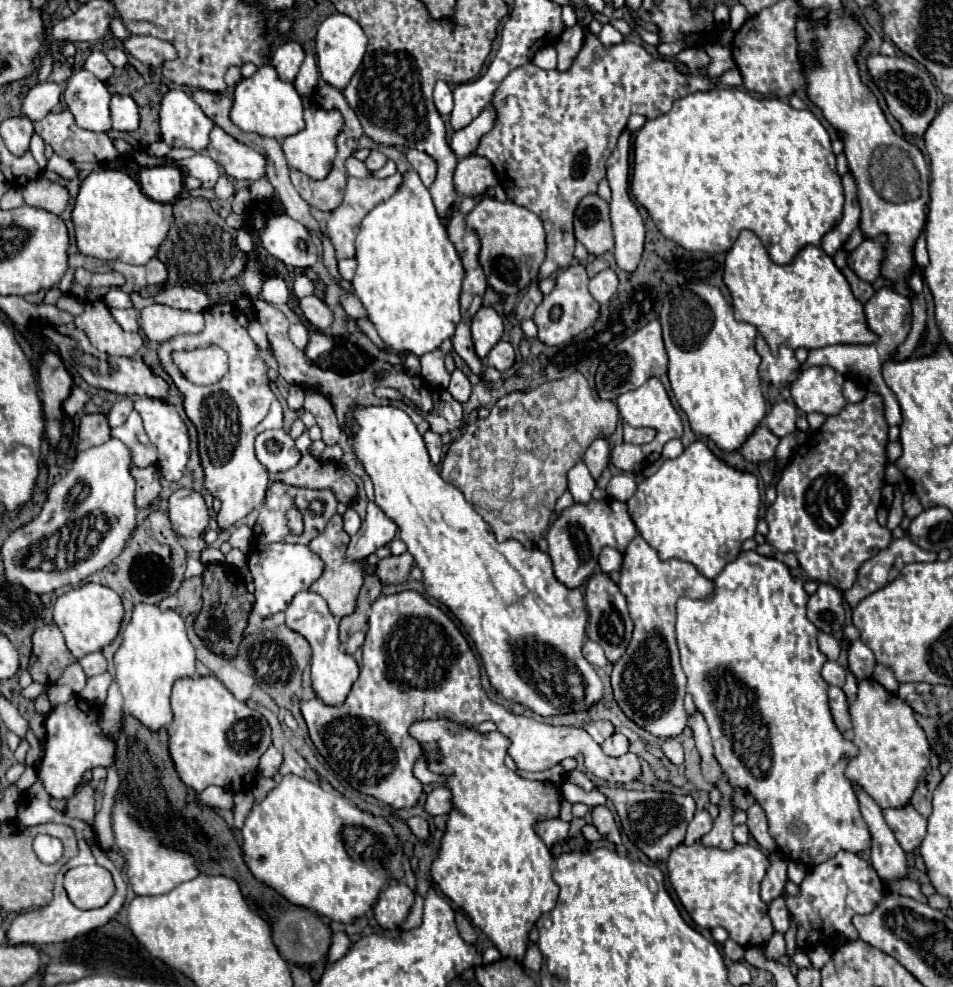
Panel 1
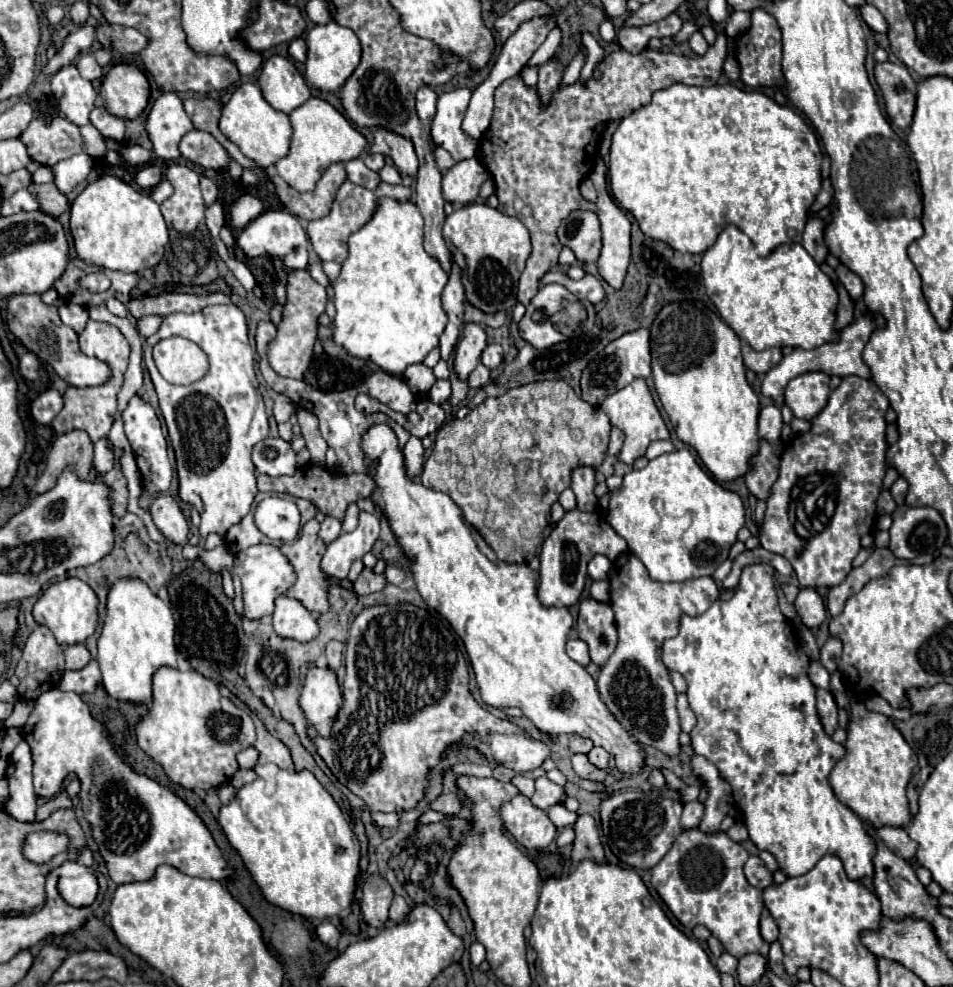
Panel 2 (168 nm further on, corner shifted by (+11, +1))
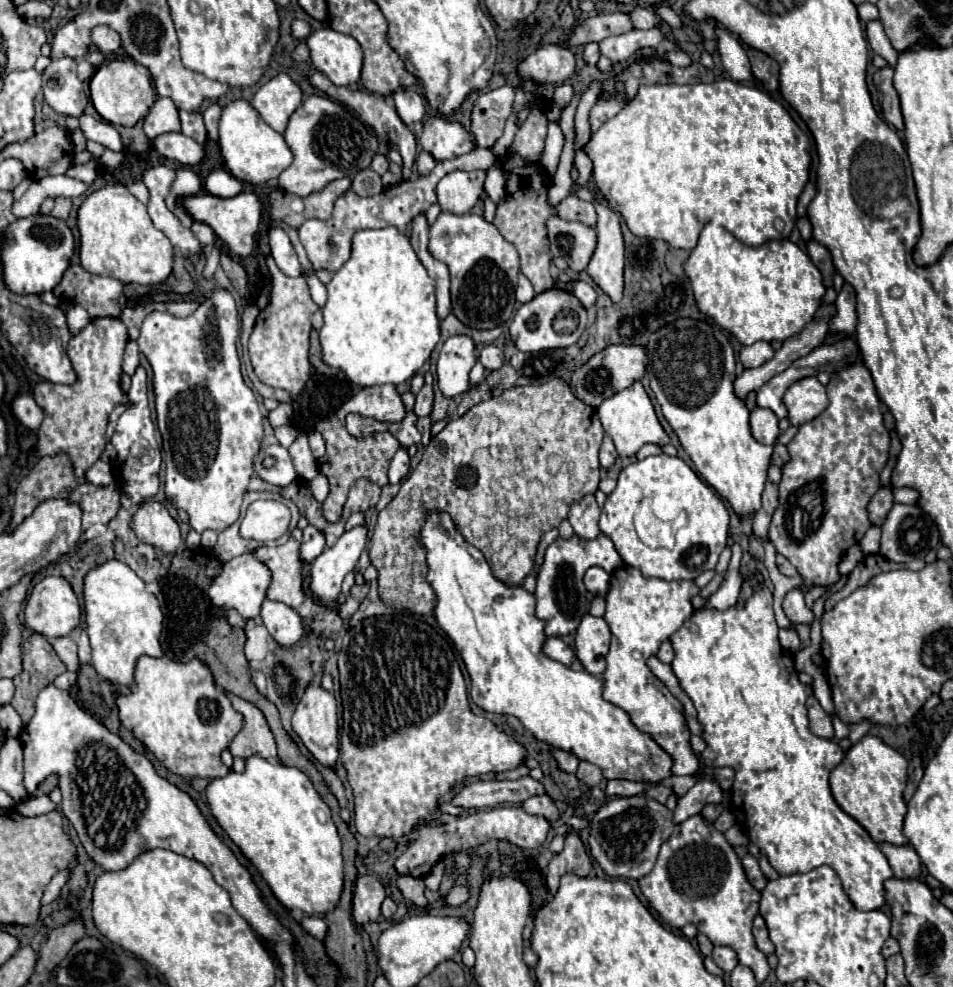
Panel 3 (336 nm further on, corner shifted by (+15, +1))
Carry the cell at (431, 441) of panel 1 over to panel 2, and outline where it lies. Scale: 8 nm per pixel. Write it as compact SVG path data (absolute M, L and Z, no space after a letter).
M410 437L408 443L404 445L404 467L406 467L406 475L408 477L418 477L422 473L422 465L424 465L424 447L420 443L418 437Z

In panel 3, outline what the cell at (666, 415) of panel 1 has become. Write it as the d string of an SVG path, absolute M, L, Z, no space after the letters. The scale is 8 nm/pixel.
M636 381L634 385L630 385L624 391L618 391L616 395L604 399L602 405L596 409L596 413L598 413L600 421L602 421L604 431L612 437L612 441L616 445L616 451L618 451L618 455L622 459L634 457L638 453L638 449L642 445L646 445L646 443L656 443L656 445L670 443L670 437L662 429L656 413L654 413L652 401L650 401L650 397L644 391L644 387L642 387L640 381Z

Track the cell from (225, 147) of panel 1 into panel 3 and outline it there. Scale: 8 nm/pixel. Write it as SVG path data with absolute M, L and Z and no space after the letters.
M164 133L154 139L154 147L160 155L180 161L182 165L196 165L204 157L204 147L198 145L192 137L182 133Z

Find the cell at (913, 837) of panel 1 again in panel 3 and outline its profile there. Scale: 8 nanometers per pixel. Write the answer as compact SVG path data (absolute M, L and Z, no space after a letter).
M878 843L880 851L886 855L894 877L906 879L906 877L918 877L920 875L920 857L916 855L912 845L890 845L890 843Z

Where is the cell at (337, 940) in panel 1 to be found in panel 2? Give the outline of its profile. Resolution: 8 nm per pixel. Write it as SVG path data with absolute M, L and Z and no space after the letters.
M324 921L316 927L316 935L322 943L326 943L328 947L336 947L338 945L338 939L340 939L340 931L330 923L330 921Z

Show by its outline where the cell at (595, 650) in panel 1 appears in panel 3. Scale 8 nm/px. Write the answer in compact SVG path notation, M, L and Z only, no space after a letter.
M550 637L546 639L546 645L544 645L544 653L564 665L572 665L576 661L576 653L570 645L566 645L560 637Z

